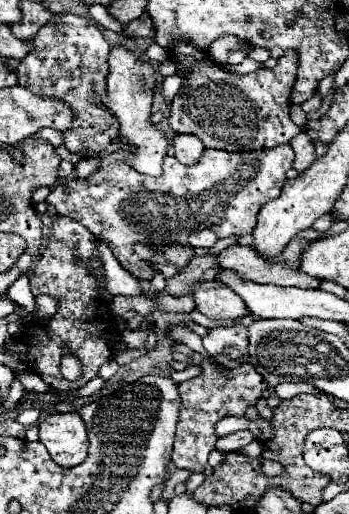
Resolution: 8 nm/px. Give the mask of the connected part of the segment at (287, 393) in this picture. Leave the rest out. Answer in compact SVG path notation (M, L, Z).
M284 382L274 388L274 392L284 400L284 398L294 398L294 394L302 392L318 392L314 386L308 386L306 382Z

